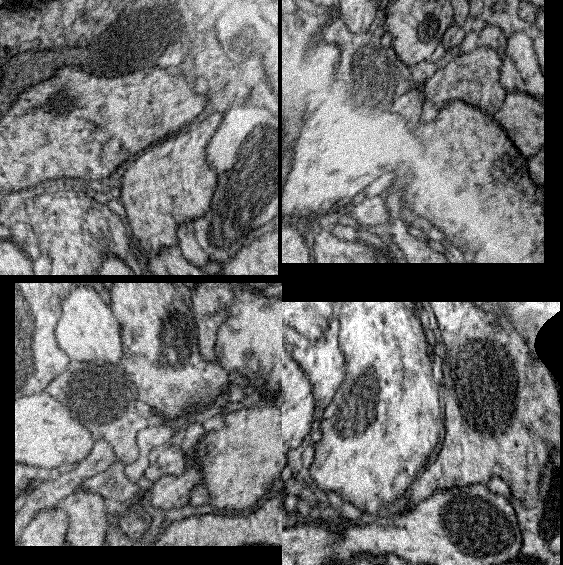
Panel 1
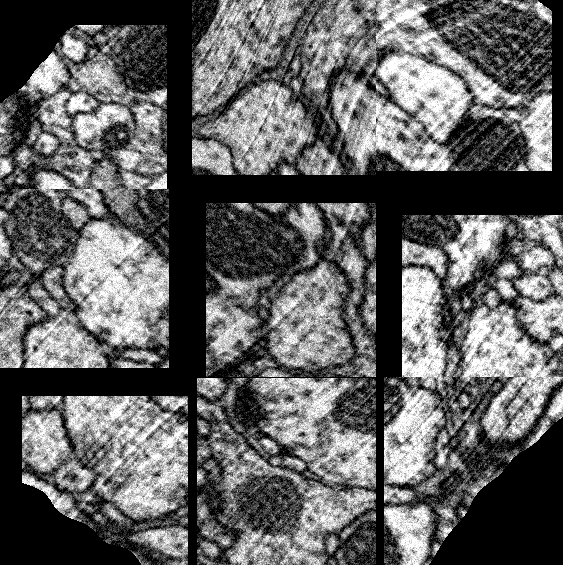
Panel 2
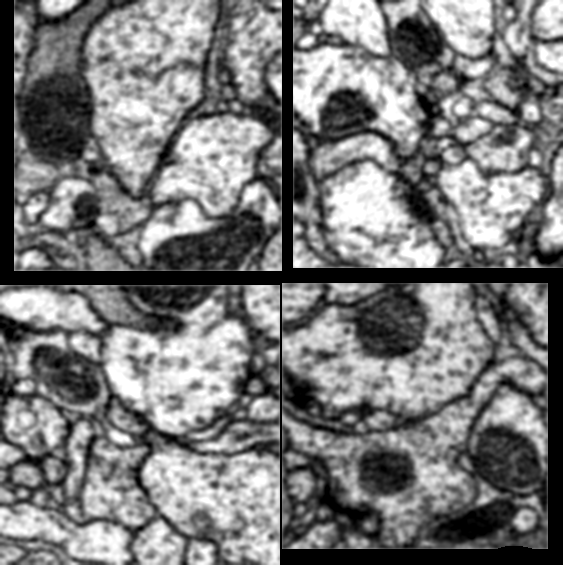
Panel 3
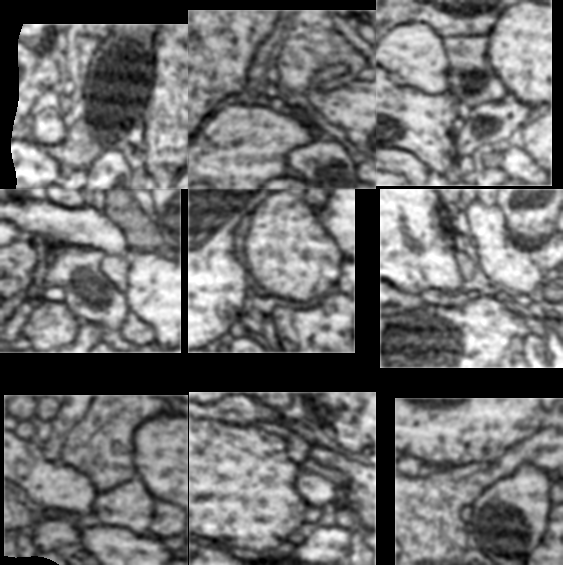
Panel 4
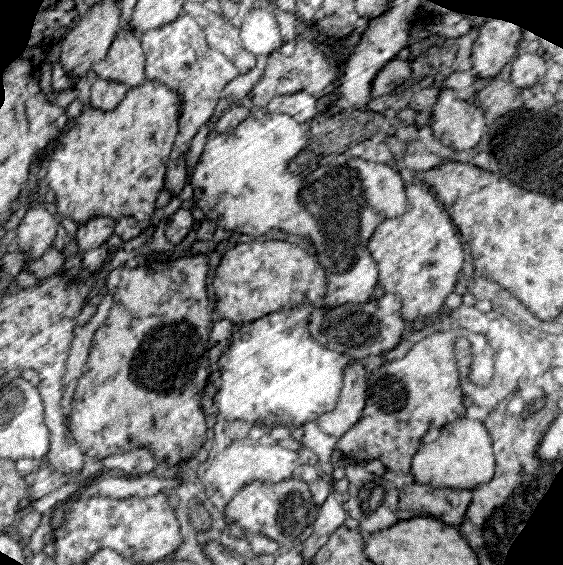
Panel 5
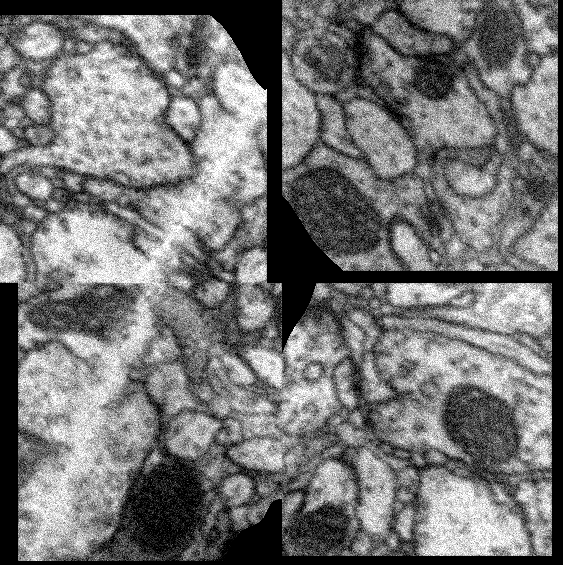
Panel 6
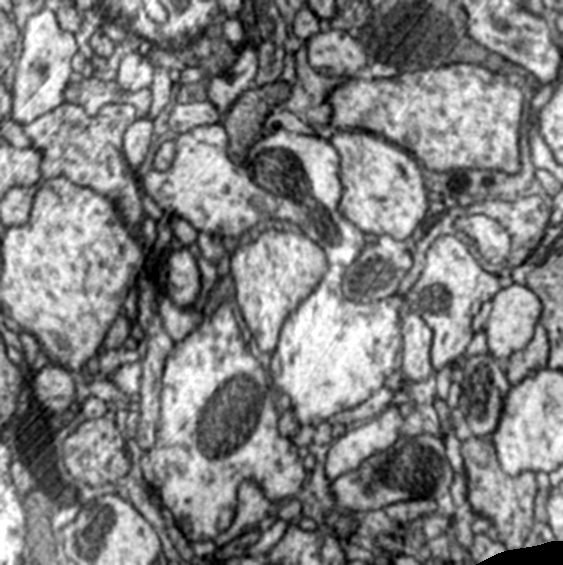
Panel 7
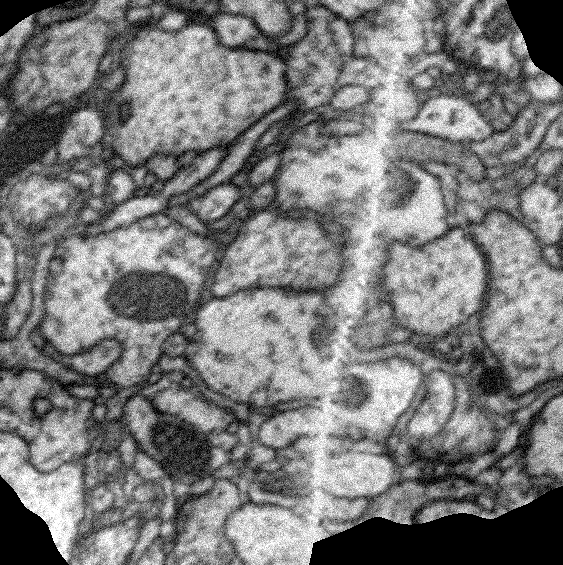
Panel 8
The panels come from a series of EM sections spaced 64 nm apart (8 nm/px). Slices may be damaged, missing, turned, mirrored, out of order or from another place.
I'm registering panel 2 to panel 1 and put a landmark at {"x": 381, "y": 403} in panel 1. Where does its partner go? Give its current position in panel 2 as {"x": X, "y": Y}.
{"x": 359, "y": 427}

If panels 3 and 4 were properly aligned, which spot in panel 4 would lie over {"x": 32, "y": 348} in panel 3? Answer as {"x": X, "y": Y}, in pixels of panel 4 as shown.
{"x": 67, "y": 263}

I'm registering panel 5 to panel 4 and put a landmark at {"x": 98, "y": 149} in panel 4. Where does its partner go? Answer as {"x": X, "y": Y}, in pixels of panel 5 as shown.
{"x": 489, "y": 116}

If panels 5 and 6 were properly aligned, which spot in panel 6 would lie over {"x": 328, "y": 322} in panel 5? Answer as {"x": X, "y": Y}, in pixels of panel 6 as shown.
{"x": 505, "y": 13}

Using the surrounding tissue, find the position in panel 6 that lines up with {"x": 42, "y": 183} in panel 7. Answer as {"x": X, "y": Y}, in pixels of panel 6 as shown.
{"x": 188, "y": 156}

